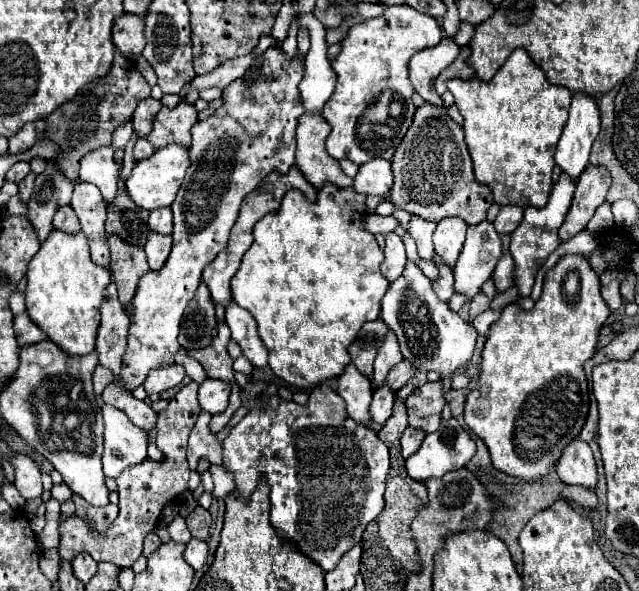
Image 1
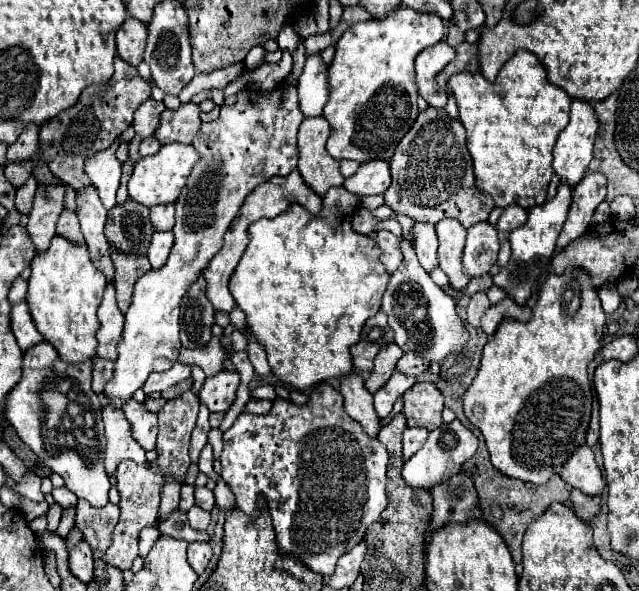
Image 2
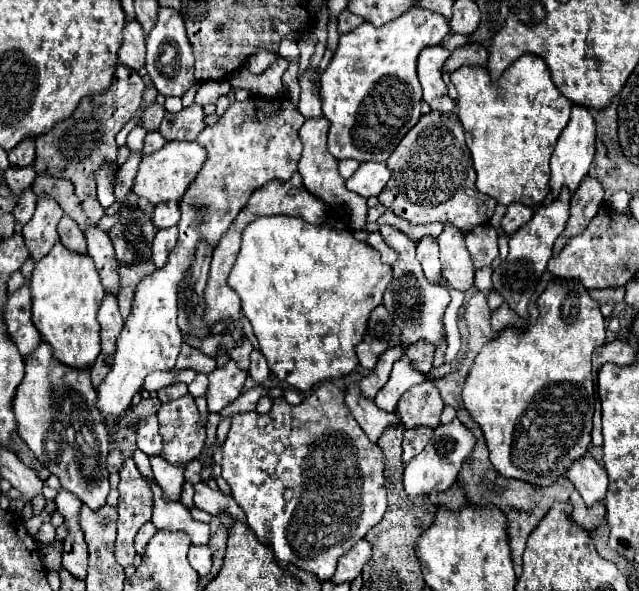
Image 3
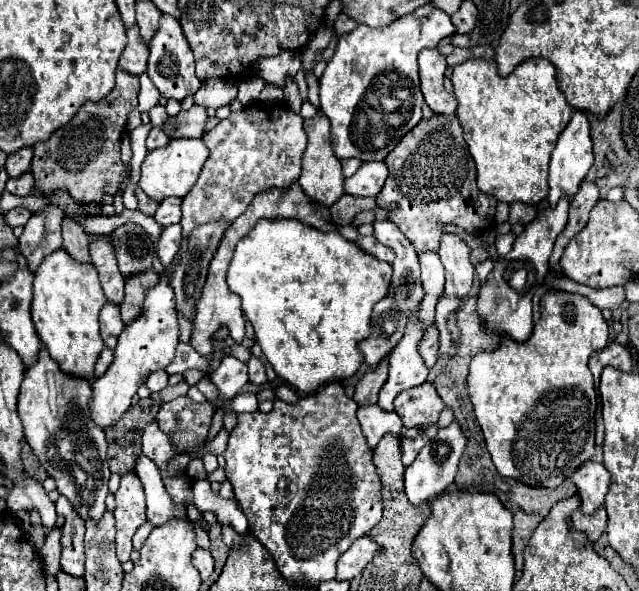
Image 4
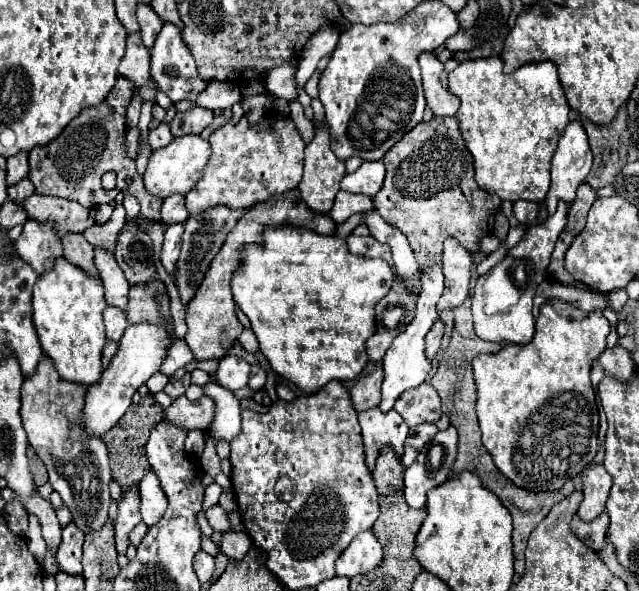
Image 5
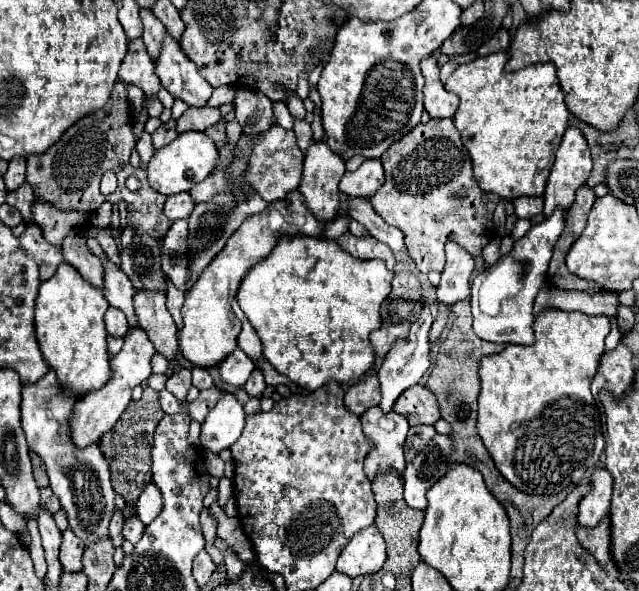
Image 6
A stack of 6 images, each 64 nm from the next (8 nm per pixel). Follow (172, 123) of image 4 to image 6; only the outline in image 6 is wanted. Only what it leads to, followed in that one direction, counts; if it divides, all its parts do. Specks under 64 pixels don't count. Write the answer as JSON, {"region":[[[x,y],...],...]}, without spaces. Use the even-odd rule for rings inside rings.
{"region":[[[188,108],[178,120],[176,120],[176,132],[184,134],[184,132],[202,132],[208,126],[216,124],[220,120],[220,110],[218,108]]]}

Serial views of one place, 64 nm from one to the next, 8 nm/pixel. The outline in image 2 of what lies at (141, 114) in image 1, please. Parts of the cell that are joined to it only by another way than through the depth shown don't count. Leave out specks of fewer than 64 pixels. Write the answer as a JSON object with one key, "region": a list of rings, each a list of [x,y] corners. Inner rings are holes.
{"region":[[[148,98],[148,100],[144,100],[144,102],[138,106],[138,110],[134,112],[134,124],[132,124],[132,128],[136,130],[136,136],[134,136],[134,140],[130,142],[130,156],[132,156],[134,162],[140,160],[140,156],[136,154],[138,142],[140,142],[142,138],[148,138],[148,136],[154,134],[162,110],[164,110],[164,104],[162,104],[162,102],[156,102],[156,100]]]}

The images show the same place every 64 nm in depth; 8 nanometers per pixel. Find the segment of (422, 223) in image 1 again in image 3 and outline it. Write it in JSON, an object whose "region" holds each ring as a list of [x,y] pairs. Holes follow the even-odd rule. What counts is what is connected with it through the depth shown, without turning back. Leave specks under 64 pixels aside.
{"region":[[[422,236],[416,244],[416,258],[424,268],[424,274],[430,282],[438,282],[438,276],[442,272],[440,260],[438,260],[438,242],[434,236]]]}

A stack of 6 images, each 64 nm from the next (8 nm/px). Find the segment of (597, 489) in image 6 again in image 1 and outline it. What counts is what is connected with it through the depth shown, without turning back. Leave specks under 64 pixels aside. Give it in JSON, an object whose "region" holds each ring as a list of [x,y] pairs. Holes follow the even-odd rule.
{"region":[[[574,438],[564,450],[562,456],[556,462],[556,474],[564,484],[580,484],[594,488],[596,486],[596,464],[590,446]]]}

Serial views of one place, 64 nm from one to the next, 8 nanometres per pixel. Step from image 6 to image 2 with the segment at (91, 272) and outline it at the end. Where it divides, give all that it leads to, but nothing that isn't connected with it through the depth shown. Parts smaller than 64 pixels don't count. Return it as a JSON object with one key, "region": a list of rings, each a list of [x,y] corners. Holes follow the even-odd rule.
{"region":[[[62,210],[58,224],[56,224],[56,232],[72,242],[82,242],[82,232],[80,232],[80,224],[78,224],[78,216],[72,210]]]}

